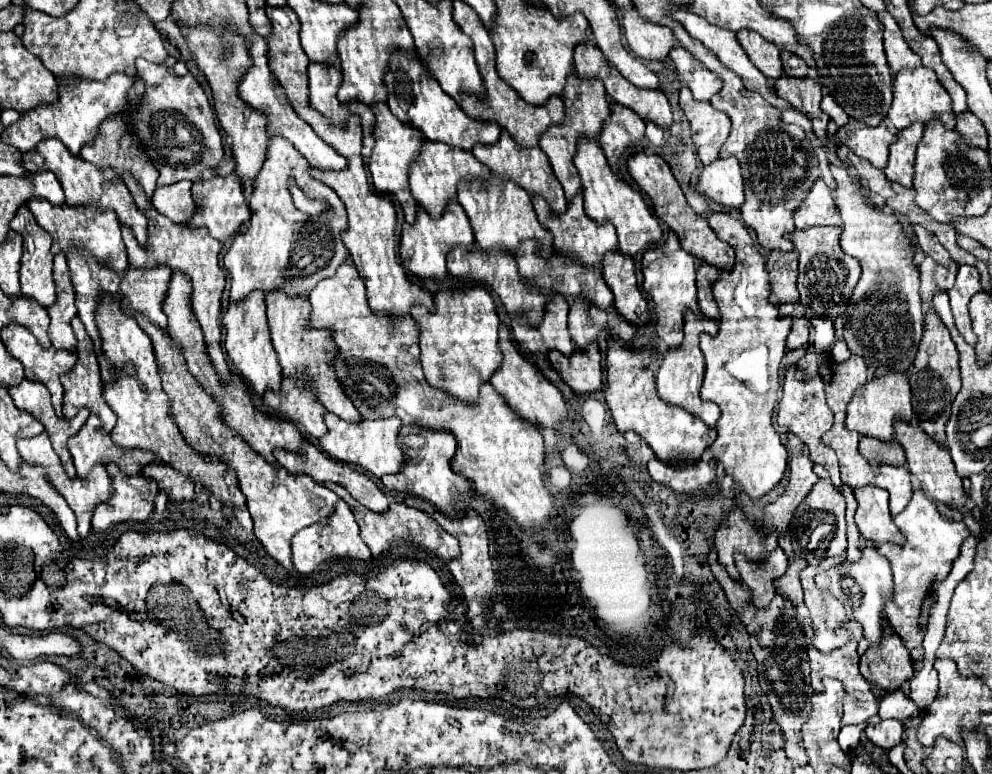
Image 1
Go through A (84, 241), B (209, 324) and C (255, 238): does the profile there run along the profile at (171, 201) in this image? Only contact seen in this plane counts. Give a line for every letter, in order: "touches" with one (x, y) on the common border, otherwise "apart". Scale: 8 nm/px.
A: apart
B: touches (171, 219)
C: apart

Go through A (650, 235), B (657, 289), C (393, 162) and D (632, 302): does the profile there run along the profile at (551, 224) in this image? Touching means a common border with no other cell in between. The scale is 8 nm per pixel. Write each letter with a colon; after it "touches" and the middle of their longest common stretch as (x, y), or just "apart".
A: touches (599, 222)
B: apart
C: apart
D: touches (605, 256)

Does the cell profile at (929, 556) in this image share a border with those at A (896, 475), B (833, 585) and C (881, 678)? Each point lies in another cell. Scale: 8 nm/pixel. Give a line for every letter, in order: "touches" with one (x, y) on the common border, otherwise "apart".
A: touches (907, 503)
B: touches (892, 576)
C: touches (895, 633)

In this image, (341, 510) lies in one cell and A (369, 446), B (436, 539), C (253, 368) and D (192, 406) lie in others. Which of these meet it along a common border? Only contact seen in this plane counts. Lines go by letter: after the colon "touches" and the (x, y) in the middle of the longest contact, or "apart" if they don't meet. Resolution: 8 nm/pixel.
A: apart
B: touches (358, 527)
C: apart
D: touches (305, 527)

